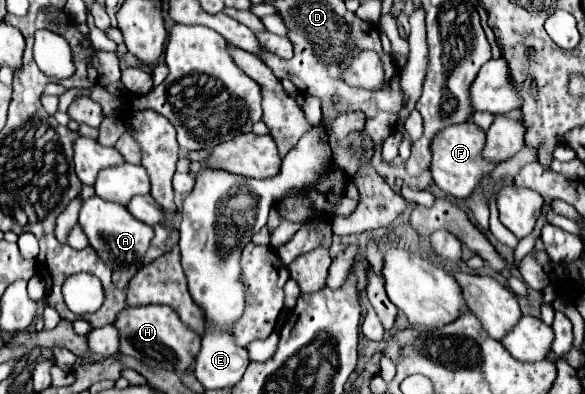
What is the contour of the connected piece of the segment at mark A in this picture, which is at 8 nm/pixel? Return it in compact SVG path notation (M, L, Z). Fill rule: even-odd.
M91 196L81 202L79 226L83 228L85 236L89 238L89 244L95 248L101 260L113 270L121 270L121 280L117 288L125 288L127 280L143 266L143 256L153 238L153 228L131 218L125 206L119 206L115 202L105 202L99 196Z

